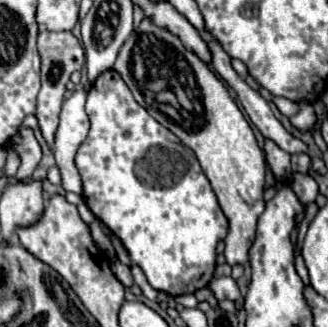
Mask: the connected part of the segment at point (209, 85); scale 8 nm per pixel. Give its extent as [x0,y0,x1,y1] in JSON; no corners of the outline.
[115,17,265,265]

